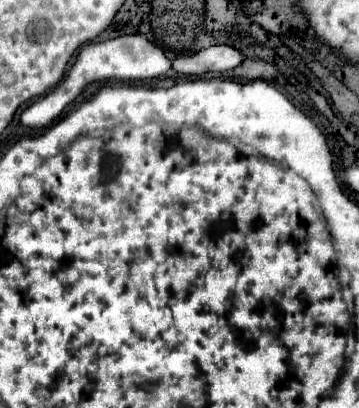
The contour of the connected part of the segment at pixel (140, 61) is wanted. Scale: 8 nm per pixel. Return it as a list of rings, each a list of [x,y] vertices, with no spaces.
[[[122,35],[122,37],[110,39],[110,41],[86,45],[78,53],[76,63],[66,73],[64,81],[54,91],[50,91],[48,95],[44,95],[38,101],[34,101],[28,109],[24,109],[22,115],[20,115],[20,123],[24,127],[34,127],[34,129],[50,125],[54,119],[60,117],[64,107],[68,103],[72,103],[84,91],[84,87],[94,83],[94,81],[108,81],[108,79],[122,79],[122,81],[154,79],[158,75],[164,75],[170,67],[172,67],[172,61],[164,55],[164,51],[158,45],[150,43],[142,35]]]

